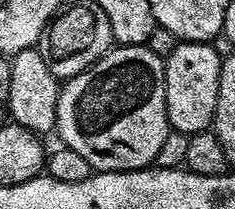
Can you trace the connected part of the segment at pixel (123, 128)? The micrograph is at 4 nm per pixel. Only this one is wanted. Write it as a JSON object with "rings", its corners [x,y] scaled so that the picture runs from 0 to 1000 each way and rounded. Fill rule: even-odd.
{"rings":[[[621,220],[477,225],[396,321],[255,416],[234,632],[281,703],[349,737],[409,828],[647,799],[715,627],[702,287]]]}

